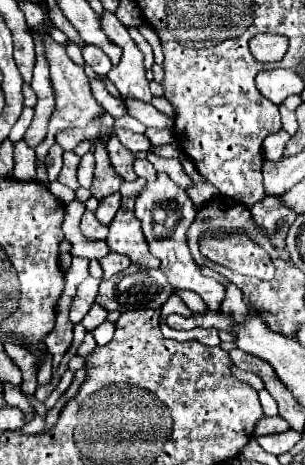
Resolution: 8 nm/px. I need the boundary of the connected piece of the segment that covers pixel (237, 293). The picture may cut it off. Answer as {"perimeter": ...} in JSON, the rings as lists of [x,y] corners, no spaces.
{"perimeter":[[[227,282],[227,296],[225,296],[225,300],[223,300],[221,310],[223,310],[227,316],[237,318],[237,322],[245,322],[247,304],[245,304],[245,300],[243,300],[243,292],[241,292],[235,284],[229,284],[229,282]]]}

